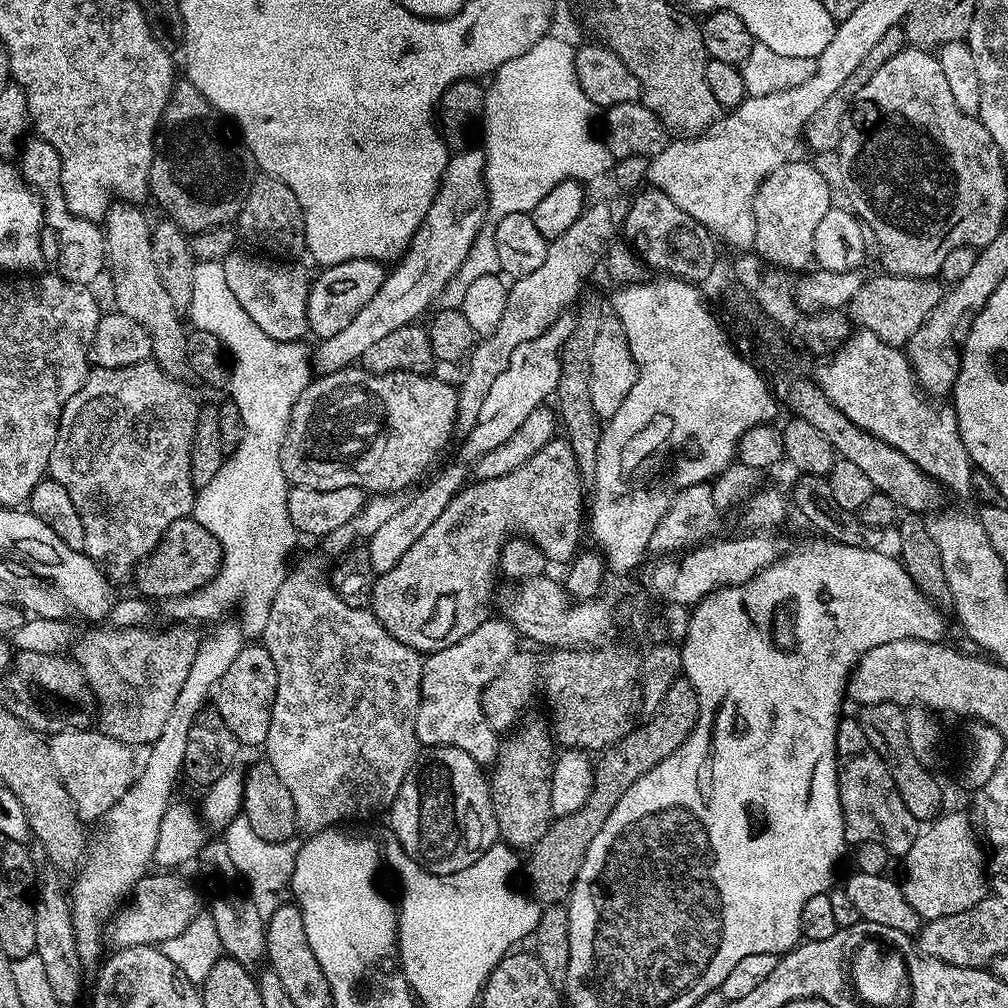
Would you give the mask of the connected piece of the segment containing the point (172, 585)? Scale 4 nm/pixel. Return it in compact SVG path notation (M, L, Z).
M183 516L169 526L166 534L162 534L156 549L136 569L134 581L140 587L139 595L149 601L177 600L180 596L189 596L191 592L206 587L218 574L222 561L224 555L218 538L214 538L214 534L206 530L206 526L202 526L191 516Z

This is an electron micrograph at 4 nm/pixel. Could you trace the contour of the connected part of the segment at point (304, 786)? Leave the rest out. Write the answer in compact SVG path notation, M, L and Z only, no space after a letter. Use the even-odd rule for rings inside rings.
M308 560L305 564L298 565L293 572L291 569L285 575L282 586L278 586L278 594L274 594L274 602L270 602L270 618L266 618L262 646L270 654L270 658L274 658L274 670L278 670L278 686L270 714L266 763L274 766L274 774L282 778L286 790L290 790L290 798L294 798L297 829L304 834L315 834L325 832L327 828L343 825L345 823L343 820L352 820L355 816L368 816L371 812L387 813L418 755L416 719L418 718L422 670L424 669L421 653L398 642L398 638L390 635L378 622L378 618L370 614L367 607L355 608L346 603L332 589L331 583L326 579L326 572L320 569L320 564L316 560Z

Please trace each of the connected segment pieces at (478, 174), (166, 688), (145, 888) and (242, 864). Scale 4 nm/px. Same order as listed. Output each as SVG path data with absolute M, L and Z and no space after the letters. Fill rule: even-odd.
M465 147L449 155L448 165L442 174L438 190L434 194L434 202L430 204L430 210L426 210L426 218L422 218L414 238L408 243L408 251L393 267L397 268L393 272L391 269L385 275L378 294L374 294L374 298L370 298L370 302L366 302L366 306L358 310L350 326L334 334L334 338L326 338L315 345L317 348L314 348L314 368L317 373L337 372L343 368L351 368L359 361L362 354L366 354L366 350L370 350L370 346L374 346L374 342L379 342L381 338L386 338L386 334L402 326L417 323L421 319L419 316L424 311L427 313L433 307L432 303L435 305L439 301L444 287L458 274L462 262L466 262L466 254L470 254L470 246L474 246L476 235L481 228L485 227L484 216L489 215L488 195L484 185L484 153L479 147L472 147Z
M94 626L73 645L72 658L86 674L98 705L99 729L128 747L150 746L162 734L166 718L174 710L178 690L186 682L190 666L194 666L201 633L196 633L192 626L172 627L176 628L160 628L154 632L148 626Z
M174 872L154 873L147 873L138 880L130 893L131 898L113 915L108 930L111 930L117 947L158 946L168 940L179 939L189 922L198 915L194 888L184 877L176 876L180 874Z
M243 814L236 816L231 820L223 831L222 839L225 846L227 846L227 853L230 855L230 860L234 863L235 870L242 879L245 891L250 897L251 902L257 907L257 913L267 922L267 920L273 916L277 906L282 903L284 898L282 892L287 891L287 888L292 881L294 864L297 860L297 855L300 853L302 842L296 838L282 843L267 842L251 829L250 820L243 816Z

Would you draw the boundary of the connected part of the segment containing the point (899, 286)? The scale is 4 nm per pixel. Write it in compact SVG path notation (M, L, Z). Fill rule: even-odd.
M879 275L873 280L871 277L861 286L846 305L846 312L857 329L868 328L870 334L878 334L878 338L887 344L907 345L908 339L920 329L922 322L926 322L934 306L938 306L945 289L936 278L923 280L909 276Z

